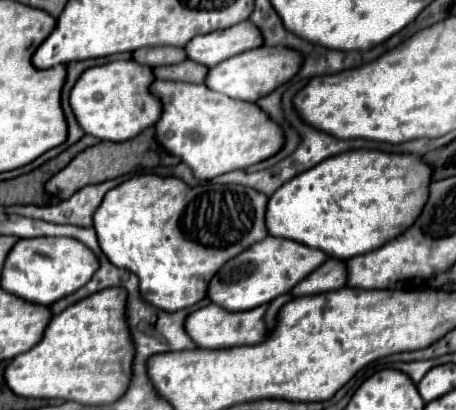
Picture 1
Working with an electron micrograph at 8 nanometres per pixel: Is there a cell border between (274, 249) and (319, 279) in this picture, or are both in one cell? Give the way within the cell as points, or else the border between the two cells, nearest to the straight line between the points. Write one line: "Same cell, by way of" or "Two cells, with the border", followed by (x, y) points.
Two cells, with the border (291, 293), (306, 276), (309, 276), (314, 270), (317, 270), (324, 264), (327, 257)

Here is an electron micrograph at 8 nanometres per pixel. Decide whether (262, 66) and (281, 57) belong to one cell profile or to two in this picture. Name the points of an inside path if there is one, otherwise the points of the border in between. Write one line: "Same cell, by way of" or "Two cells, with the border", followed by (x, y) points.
Same cell, by way of (270, 64)

